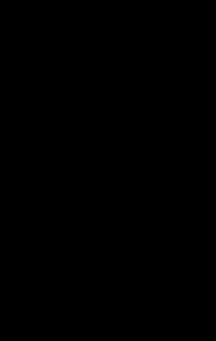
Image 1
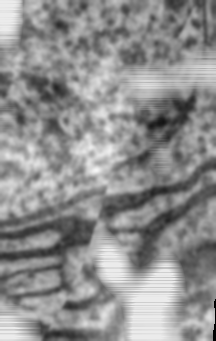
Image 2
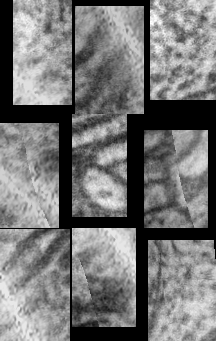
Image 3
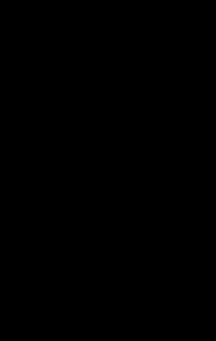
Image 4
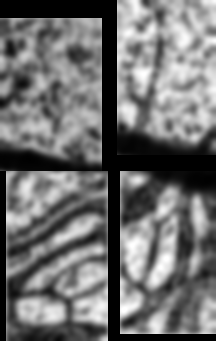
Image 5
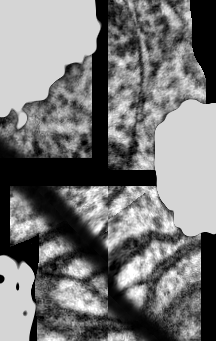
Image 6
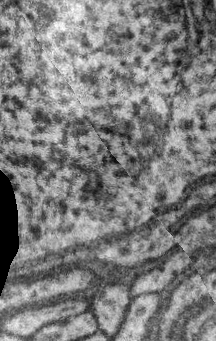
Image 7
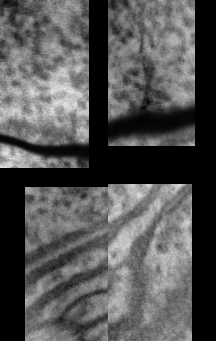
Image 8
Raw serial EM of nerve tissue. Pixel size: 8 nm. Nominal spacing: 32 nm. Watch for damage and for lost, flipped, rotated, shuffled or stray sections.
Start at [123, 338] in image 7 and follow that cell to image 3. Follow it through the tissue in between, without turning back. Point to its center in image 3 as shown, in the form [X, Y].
[91, 11]

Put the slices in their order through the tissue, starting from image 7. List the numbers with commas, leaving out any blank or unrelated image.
7, 6, 2, 5, 8, 3

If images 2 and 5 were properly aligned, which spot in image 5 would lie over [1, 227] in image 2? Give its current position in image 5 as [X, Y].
[27, 235]

